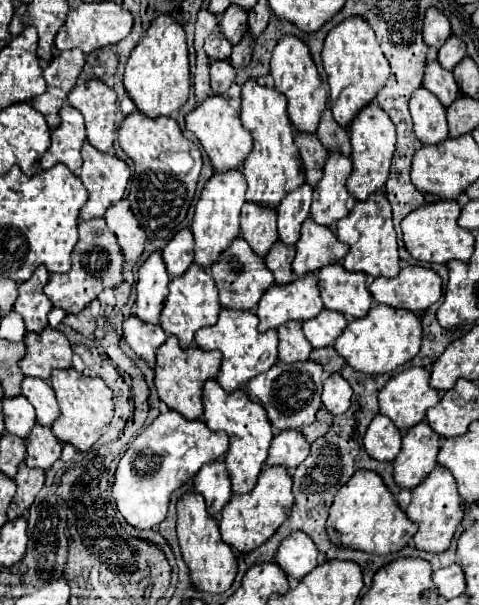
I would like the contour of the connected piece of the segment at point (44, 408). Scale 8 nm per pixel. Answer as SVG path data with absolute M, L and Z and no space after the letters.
M24 377L22 381L22 395L34 405L36 409L36 423L44 427L52 427L52 423L60 417L60 407L56 395L44 379Z

